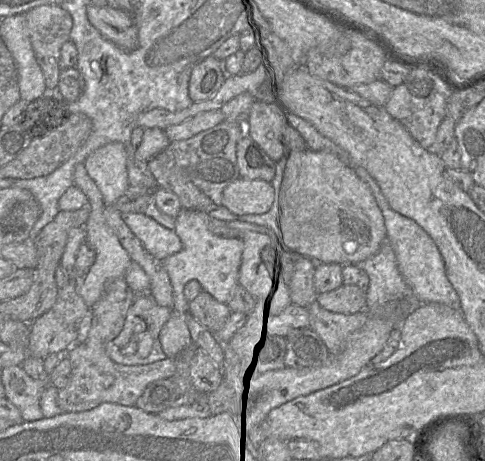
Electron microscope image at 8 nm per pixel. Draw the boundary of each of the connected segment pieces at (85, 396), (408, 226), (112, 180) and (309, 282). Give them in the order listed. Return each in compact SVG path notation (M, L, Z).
M87 343L73 346L66 356L61 357L59 363L64 358L68 358L72 365L70 380L65 388L58 390L58 395L57 389L50 384L45 388L40 400L43 418L53 418L60 413L83 412L97 408L102 404L130 407L136 403L148 385L158 380L170 378L176 373L175 359L171 358L165 358L148 365L149 371L142 373L105 372L88 359Z
M354 167L360 180L368 185L380 208L386 227L386 240L394 250L398 269L419 303L435 303L459 309L459 297L448 280L443 259L429 235L412 219L394 211L377 182L362 167Z
M123 143L107 144L80 164L100 192L104 208L123 196L127 176L126 150Z
M295 256L296 267L291 272L291 281L294 286L294 304L310 306L317 301L318 292L314 285L314 273L317 262L306 256Z

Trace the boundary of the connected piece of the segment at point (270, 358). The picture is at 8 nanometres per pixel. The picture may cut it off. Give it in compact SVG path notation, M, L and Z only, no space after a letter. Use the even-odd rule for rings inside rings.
M269 333L262 336L255 348L255 363L264 373L288 368L285 357L289 337L285 333Z

